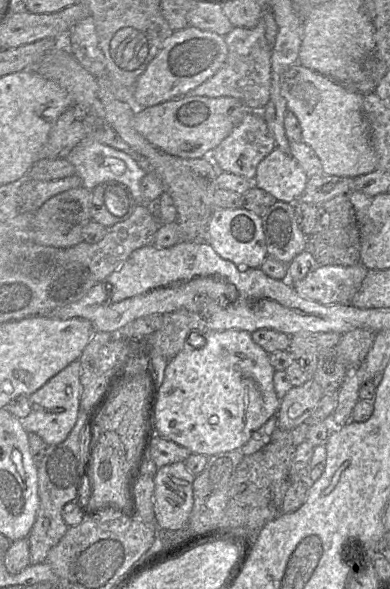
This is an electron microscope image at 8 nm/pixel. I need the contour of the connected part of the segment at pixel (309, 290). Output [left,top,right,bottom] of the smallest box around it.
[291,263,368,305]

